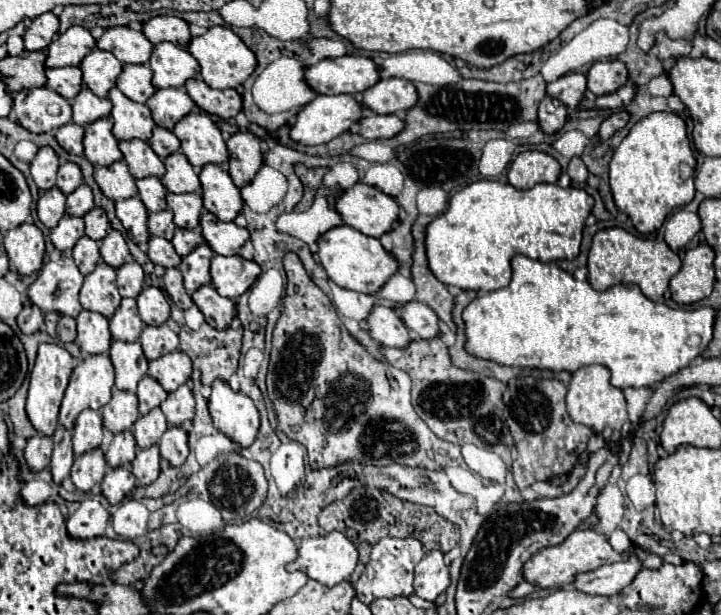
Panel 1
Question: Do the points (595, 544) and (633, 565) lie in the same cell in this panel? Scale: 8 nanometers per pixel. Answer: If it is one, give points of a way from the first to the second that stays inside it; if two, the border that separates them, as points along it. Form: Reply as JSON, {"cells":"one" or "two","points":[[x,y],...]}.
{"cells":"two","points":[[570,587],[575,575],[578,575],[580,572],[596,570],[596,568],[600,568],[600,566],[607,563],[628,561],[632,556],[640,555]]}

